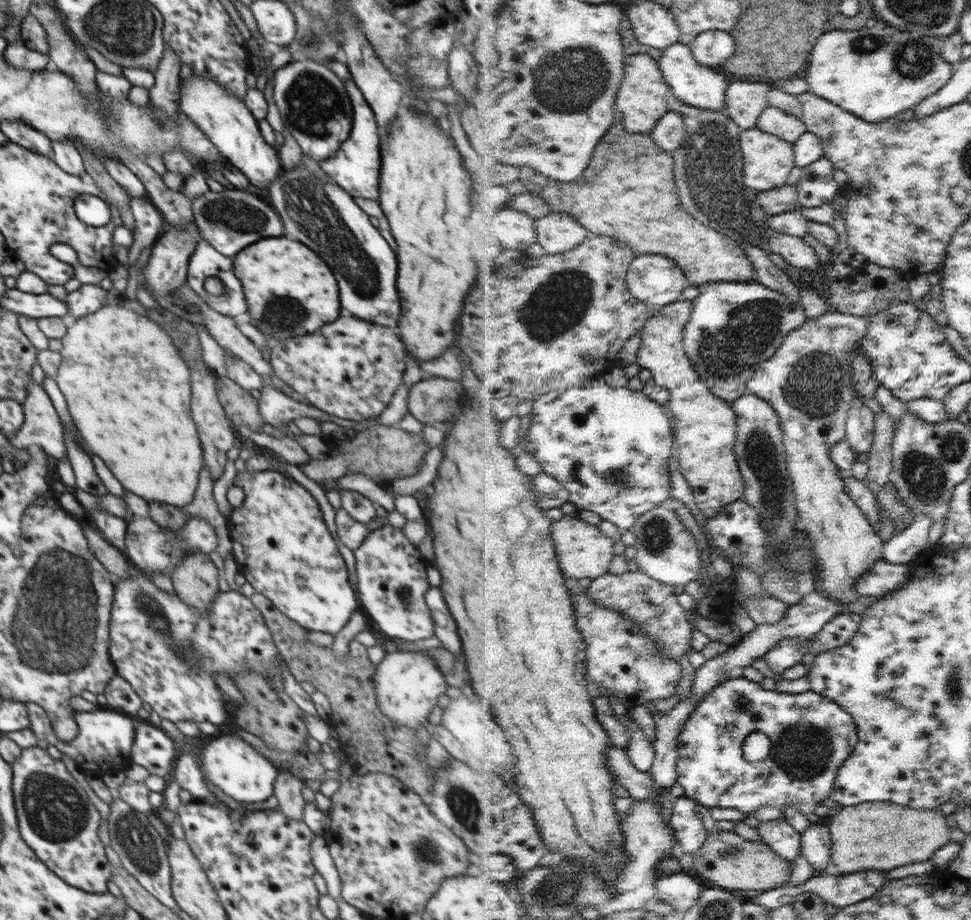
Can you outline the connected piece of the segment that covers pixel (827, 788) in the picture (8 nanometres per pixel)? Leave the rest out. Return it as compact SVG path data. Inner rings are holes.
M735 675L729 682L721 684L700 702L681 734L679 782L685 794L710 808L736 808L750 815L761 806L771 805L784 810L792 805L805 815L816 813L820 803L833 798L840 769L855 754L860 742L859 724L842 704L810 690L803 694L766 690L758 682ZM750 697L752 708L740 708L738 699ZM754 732L765 732L775 741L766 762L750 762L745 754L746 739Z

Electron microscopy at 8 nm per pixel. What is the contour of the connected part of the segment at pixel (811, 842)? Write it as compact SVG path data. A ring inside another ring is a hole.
M828 823L811 824L811 828L803 833L804 856L815 868L815 872L826 872L832 858L832 834Z

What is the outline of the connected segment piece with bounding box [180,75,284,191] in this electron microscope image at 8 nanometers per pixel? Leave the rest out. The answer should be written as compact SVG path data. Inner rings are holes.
M192 75L182 82L181 112L210 140L224 159L247 176L251 186L259 190L267 190L268 186L284 171L276 157L274 146L265 142L258 120L245 106L244 100L231 96L216 82Z

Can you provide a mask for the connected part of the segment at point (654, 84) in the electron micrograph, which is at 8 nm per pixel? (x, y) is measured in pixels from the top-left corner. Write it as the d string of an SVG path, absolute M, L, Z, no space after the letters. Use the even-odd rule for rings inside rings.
M643 51L627 57L627 76L623 88L619 91L618 111L620 120L627 126L629 132L652 133L660 119L671 111L671 85L667 84L659 60Z

